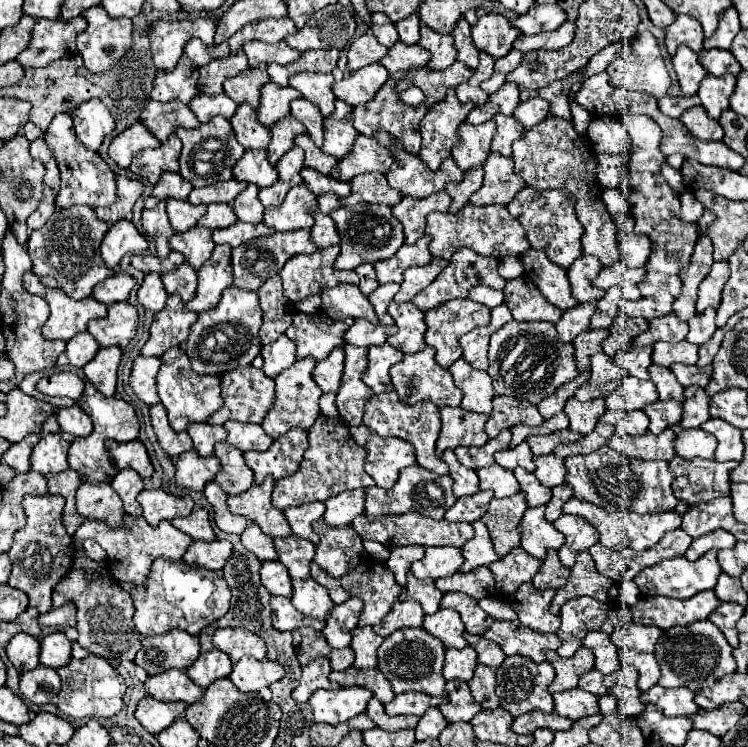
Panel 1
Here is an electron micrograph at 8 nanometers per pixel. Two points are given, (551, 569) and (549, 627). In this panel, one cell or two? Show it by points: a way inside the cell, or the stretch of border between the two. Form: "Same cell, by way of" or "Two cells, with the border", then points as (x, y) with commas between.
Two cells, with the border (532, 582), (536, 586), (537, 590), (556, 590)

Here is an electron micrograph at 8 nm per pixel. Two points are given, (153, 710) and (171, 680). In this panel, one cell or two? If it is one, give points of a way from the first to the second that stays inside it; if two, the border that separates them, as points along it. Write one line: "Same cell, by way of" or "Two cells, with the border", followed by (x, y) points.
Two cells, with the border (146, 695), (160, 701), (181, 701), (187, 703), (187, 705)

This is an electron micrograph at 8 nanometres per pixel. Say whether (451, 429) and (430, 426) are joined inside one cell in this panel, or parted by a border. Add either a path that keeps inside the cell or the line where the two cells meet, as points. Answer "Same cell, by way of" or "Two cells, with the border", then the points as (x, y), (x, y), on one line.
Two cells, with the border (440, 408), (441, 431), (438, 435), (438, 440), (436, 441), (435, 452), (438, 457), (442, 458)

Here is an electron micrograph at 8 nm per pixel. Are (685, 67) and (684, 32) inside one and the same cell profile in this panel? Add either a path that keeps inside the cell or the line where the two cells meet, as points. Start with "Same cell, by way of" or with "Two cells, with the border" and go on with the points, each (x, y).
Two cells, with the border (672, 56), (674, 56), (677, 53), (677, 50), (682, 45), (688, 46), (690, 49), (692, 49), (692, 51), (694, 51), (694, 53), (698, 54)

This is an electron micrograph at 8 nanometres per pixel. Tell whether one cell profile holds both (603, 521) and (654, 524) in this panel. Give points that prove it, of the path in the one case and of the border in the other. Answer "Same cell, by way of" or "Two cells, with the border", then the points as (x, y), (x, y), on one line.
Same cell, by way of (641, 527), (647, 522)

